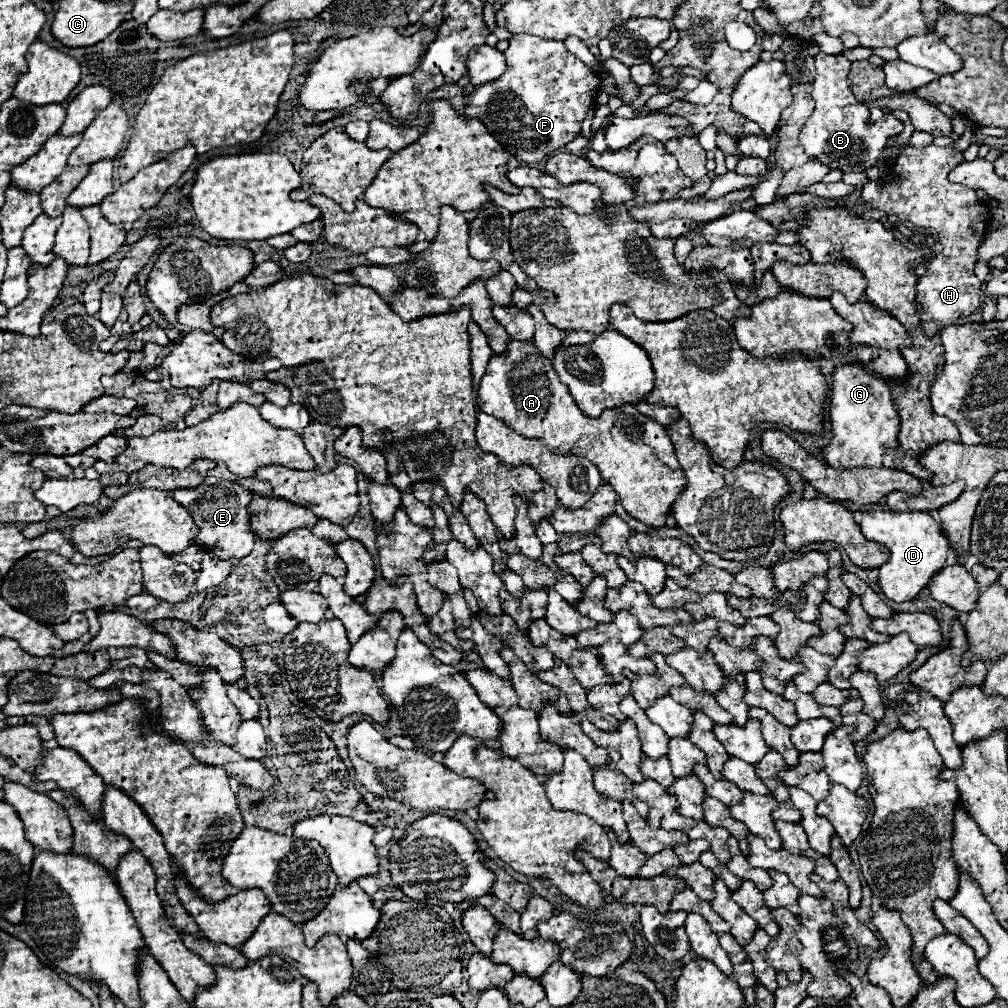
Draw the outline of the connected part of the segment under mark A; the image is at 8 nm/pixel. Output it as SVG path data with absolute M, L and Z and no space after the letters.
M508 341L508 349L492 355L478 387L478 405L498 417L524 437L542 439L550 451L576 453L590 459L606 483L618 493L622 507L638 521L662 527L676 495L684 489L684 473L674 455L666 429L642 415L632 403L602 411L600 417L586 417L560 383L550 359L536 351L532 341Z

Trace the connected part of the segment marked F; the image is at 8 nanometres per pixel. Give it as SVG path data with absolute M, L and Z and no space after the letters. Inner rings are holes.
M530 33L514 35L504 55L508 69L490 85L474 89L466 105L466 117L480 119L490 131L490 135L508 153L512 153L518 161L532 165L546 159L578 135L588 107L594 105L594 99L600 93L600 77L594 71L590 71L580 59L576 59L562 41L540 39Z

